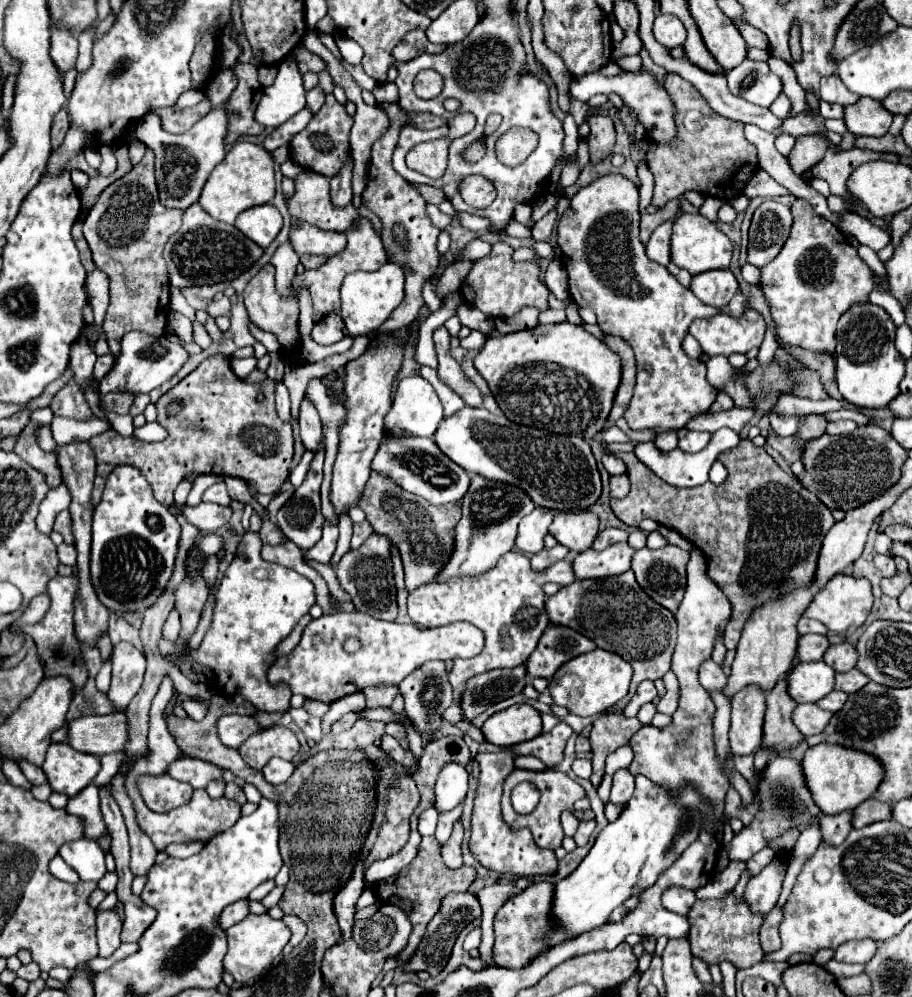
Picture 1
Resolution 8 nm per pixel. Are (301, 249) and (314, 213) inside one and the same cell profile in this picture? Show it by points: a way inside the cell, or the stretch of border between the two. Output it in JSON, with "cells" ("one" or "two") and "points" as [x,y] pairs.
{"cells":"two","points":[[293,219],[309,222],[310,224],[313,224],[314,226],[321,228],[322,230],[345,233]]}

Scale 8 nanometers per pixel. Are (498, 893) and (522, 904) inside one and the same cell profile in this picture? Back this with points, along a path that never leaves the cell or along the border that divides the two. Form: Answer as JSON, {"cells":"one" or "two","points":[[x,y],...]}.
{"cells":"two","points":[[493,965],[492,948],[493,941],[495,940],[493,923],[496,912],[514,893]]}

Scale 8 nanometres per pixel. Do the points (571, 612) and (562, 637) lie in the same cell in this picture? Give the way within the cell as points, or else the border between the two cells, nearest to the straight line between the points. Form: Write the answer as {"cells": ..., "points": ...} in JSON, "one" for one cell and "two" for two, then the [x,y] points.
{"cells":"two","points":[[549,623],[552,623],[553,627],[571,628],[573,631],[579,632],[581,635],[592,640],[593,643],[596,643],[597,647]]}

